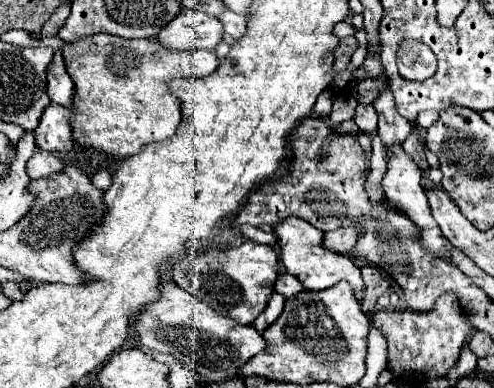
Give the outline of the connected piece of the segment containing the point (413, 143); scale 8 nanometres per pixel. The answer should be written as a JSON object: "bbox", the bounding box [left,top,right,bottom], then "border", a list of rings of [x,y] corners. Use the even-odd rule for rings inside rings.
{"bbox":[403,131,429,173],"border":[[[411,131],[409,137],[405,139],[403,143],[403,149],[413,157],[413,161],[419,165],[419,169],[423,173],[429,173],[429,167],[427,167],[427,159],[425,159],[425,151],[423,151],[423,141],[419,137],[417,131]]]}

